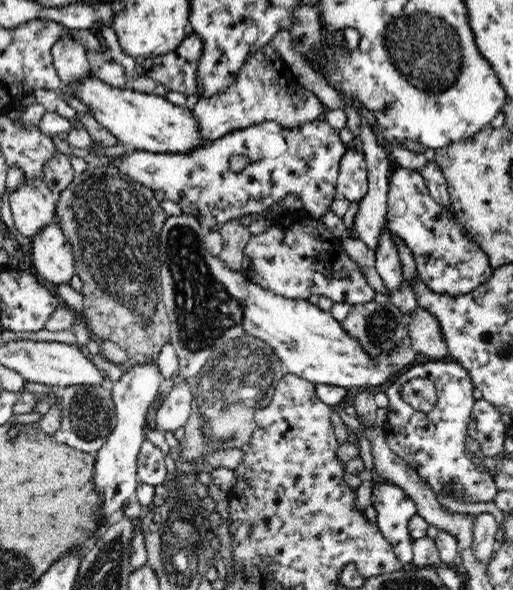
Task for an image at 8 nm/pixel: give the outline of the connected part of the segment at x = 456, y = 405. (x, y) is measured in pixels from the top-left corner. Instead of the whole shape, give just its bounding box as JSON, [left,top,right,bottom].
[382,359,497,503]

